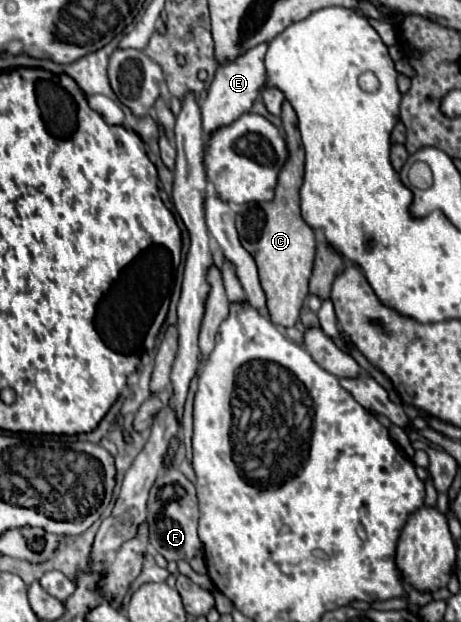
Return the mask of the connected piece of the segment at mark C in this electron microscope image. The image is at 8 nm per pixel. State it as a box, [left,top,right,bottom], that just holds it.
[237,101,315,327]

